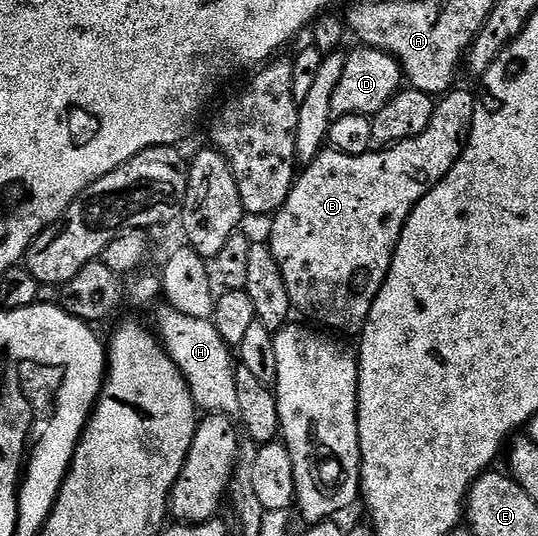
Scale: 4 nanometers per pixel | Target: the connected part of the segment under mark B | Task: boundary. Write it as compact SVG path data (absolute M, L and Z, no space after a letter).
M453 89L434 106L431 125L427 125L423 133L383 151L370 149L366 155L345 155L323 149L315 161L304 164L287 201L272 216L273 228L269 231L267 246L283 273L290 304L307 318L314 319L309 321L322 323L317 325L333 333L342 331L345 335L360 336L371 305L387 277L393 250L397 248L409 214L434 185L447 177L457 158L465 152L476 104L474 92Z

